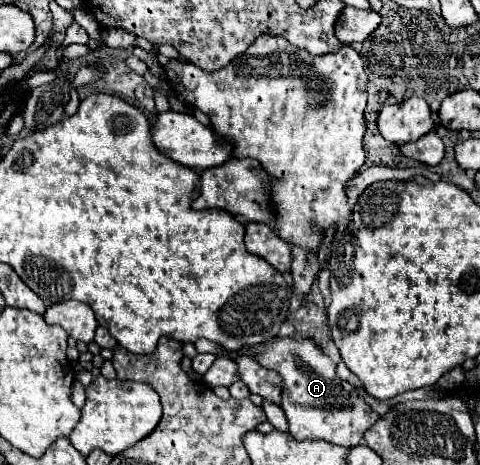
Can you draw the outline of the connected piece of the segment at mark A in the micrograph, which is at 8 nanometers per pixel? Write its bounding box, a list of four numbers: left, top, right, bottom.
[227,337,379,447]

